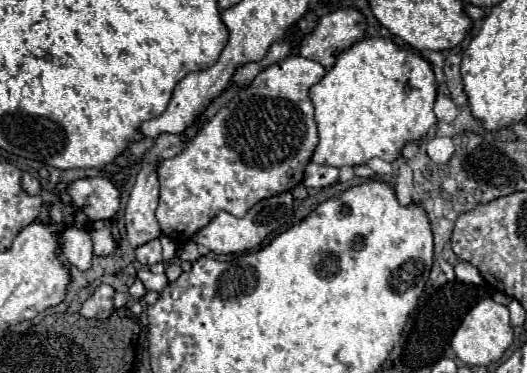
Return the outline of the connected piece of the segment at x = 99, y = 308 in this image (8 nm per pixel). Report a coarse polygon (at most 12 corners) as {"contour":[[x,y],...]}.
{"contour":[[100,285],[80,309],[84,317],[108,319],[114,287]]}

